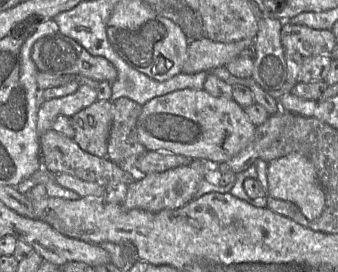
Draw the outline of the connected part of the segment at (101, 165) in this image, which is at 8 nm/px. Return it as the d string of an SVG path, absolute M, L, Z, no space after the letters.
M50 129L39 136L42 166L52 174L66 173L81 180L95 182L104 188L109 184L125 183L128 186L141 174L123 170L108 158L92 155L82 150L71 138Z

